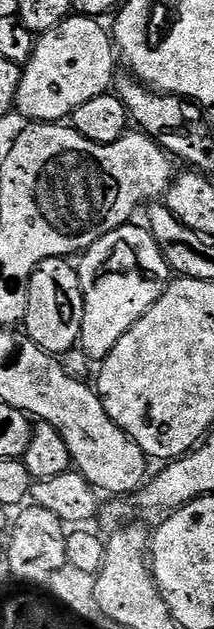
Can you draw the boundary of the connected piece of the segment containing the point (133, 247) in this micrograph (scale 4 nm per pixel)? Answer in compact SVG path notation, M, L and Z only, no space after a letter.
M121 225L80 256L77 274L84 297L79 349L91 363L104 361L132 325L164 294L173 272L146 226Z

